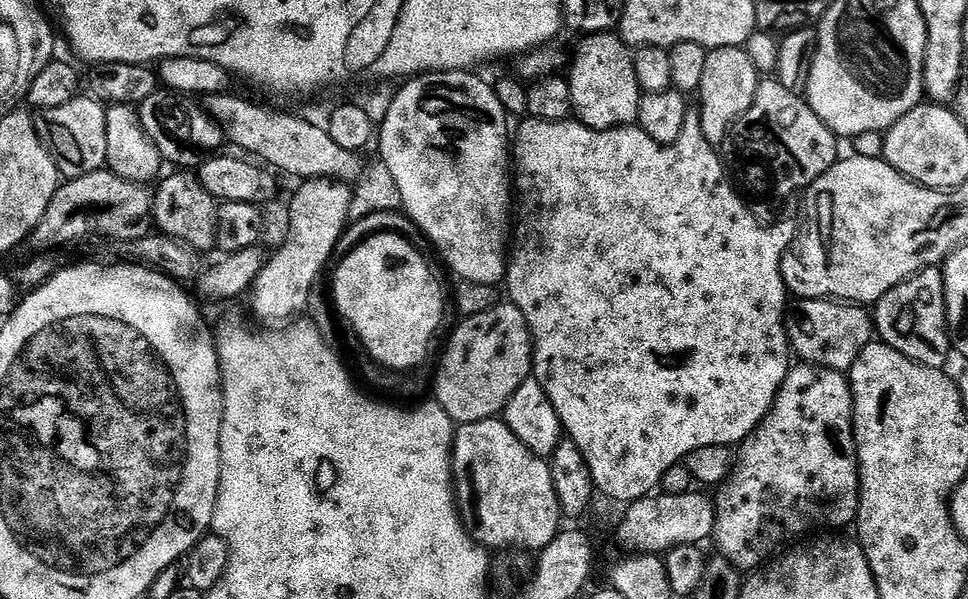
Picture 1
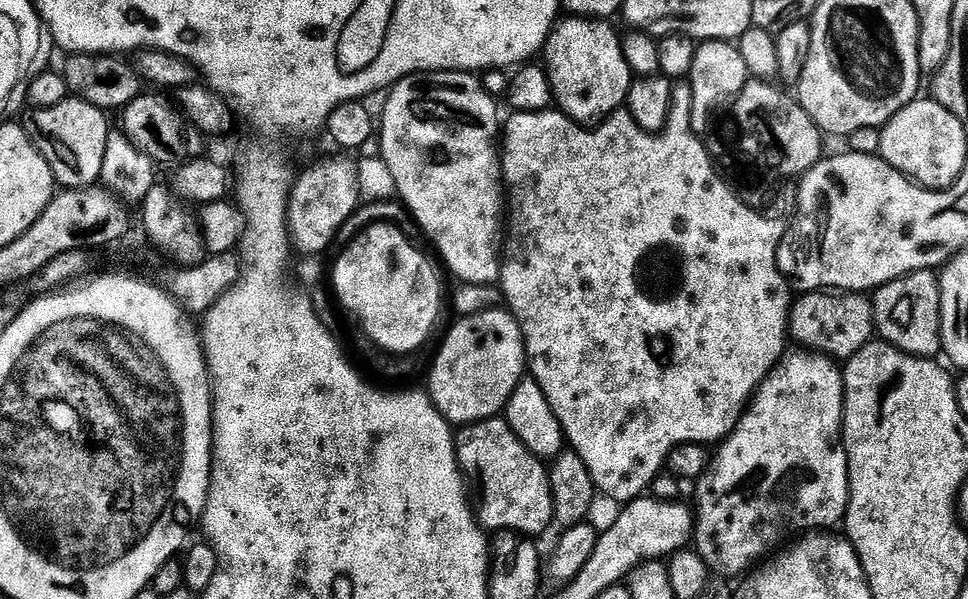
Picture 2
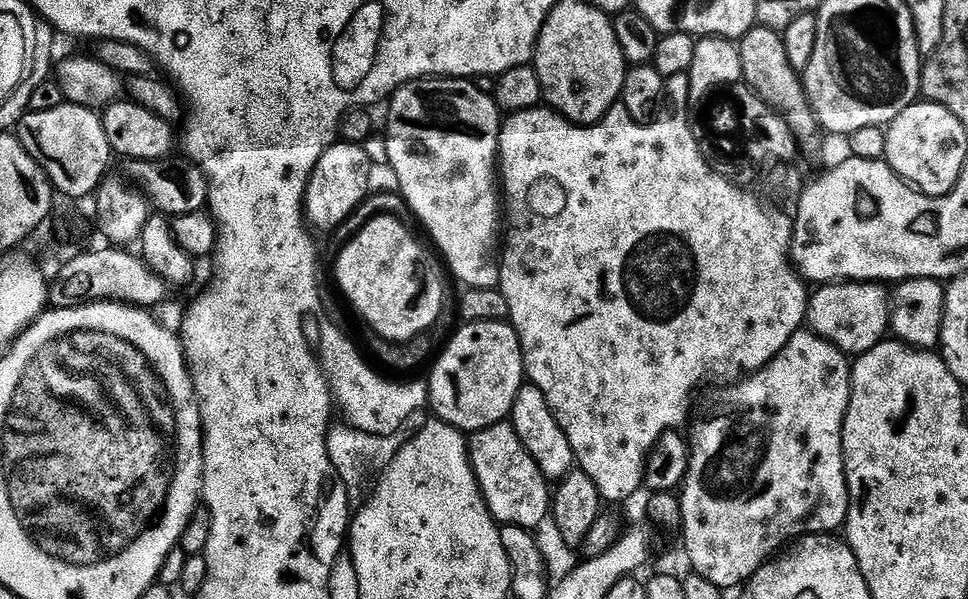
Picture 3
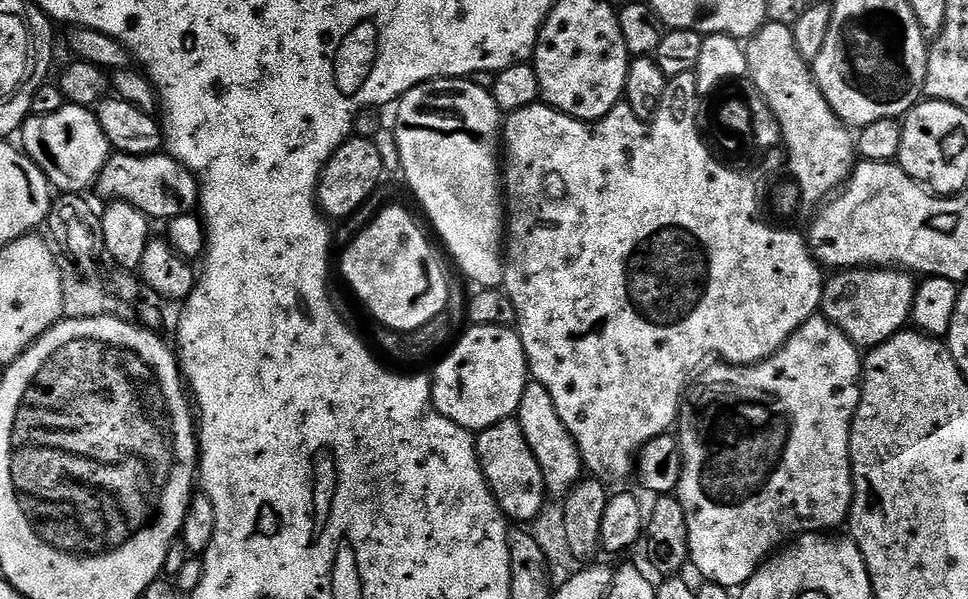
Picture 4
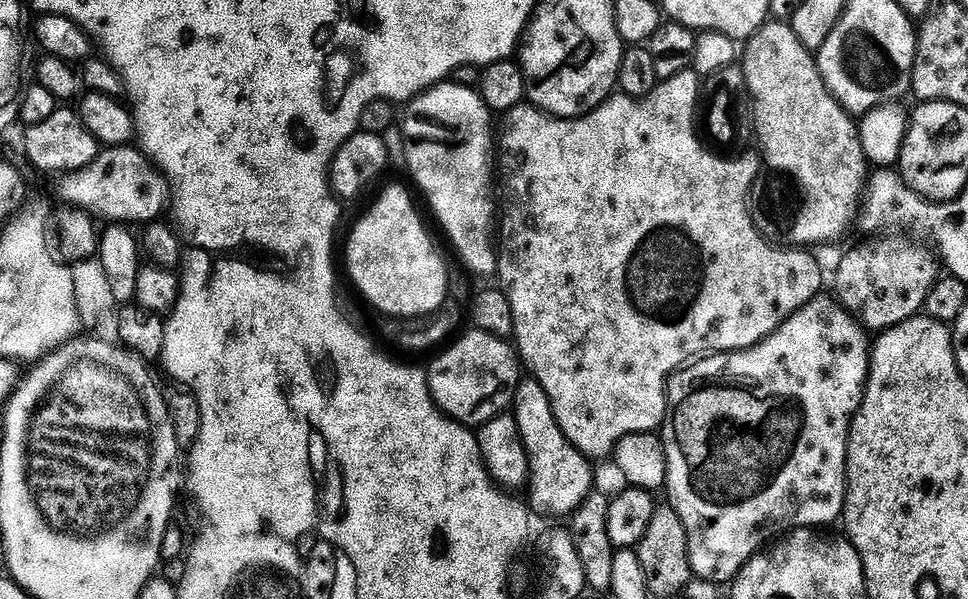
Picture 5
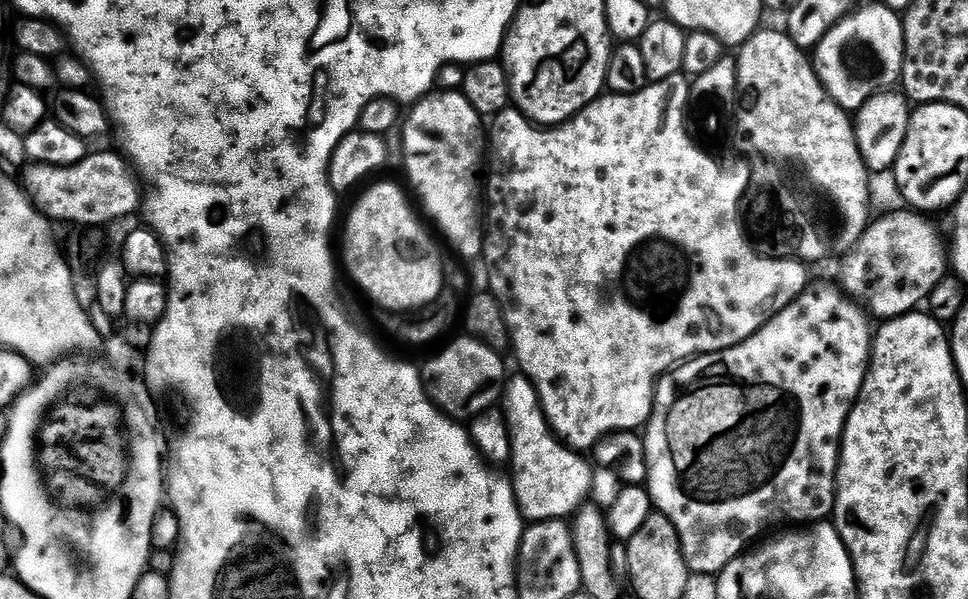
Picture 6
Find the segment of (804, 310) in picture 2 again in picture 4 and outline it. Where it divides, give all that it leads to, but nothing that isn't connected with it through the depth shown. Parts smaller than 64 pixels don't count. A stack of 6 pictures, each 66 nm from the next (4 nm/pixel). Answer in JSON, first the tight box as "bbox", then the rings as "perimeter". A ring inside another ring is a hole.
{"bbox":[820,268,917,350],"perimeter":[[[894,268],[840,270],[825,279],[820,312],[825,320],[840,328],[857,348],[871,350],[884,343],[886,333],[897,327],[896,320],[909,315],[916,285],[917,281],[909,273]]]}

